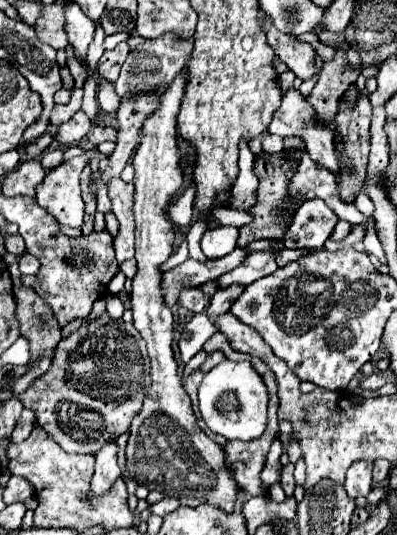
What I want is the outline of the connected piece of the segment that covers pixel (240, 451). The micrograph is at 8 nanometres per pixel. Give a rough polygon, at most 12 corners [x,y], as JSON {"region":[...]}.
{"region":[[269,411],[257,441],[229,441],[229,467],[247,497],[263,493],[259,475],[279,433]]}

